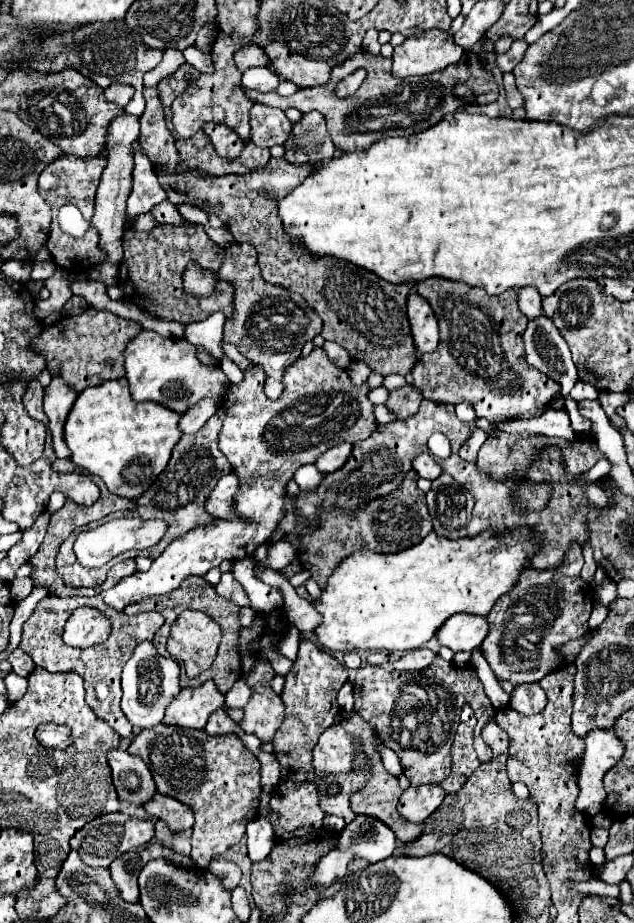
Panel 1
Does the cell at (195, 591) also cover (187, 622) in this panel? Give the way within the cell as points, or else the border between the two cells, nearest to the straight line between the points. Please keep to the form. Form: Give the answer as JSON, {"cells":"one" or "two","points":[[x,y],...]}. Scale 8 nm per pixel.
{"cells":"two","points":[[167,642],[170,636],[170,627],[187,610],[203,611],[205,614],[208,614],[221,627],[222,639]]}

